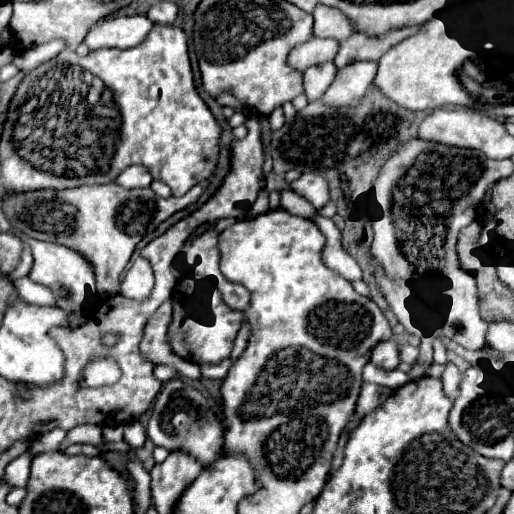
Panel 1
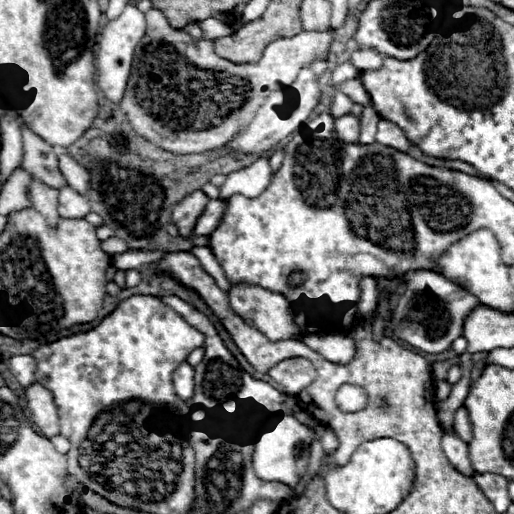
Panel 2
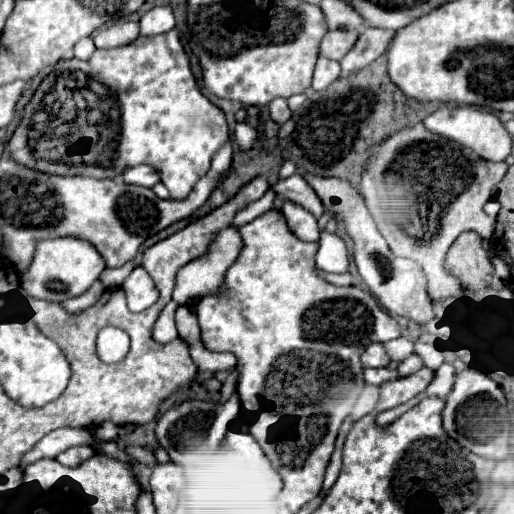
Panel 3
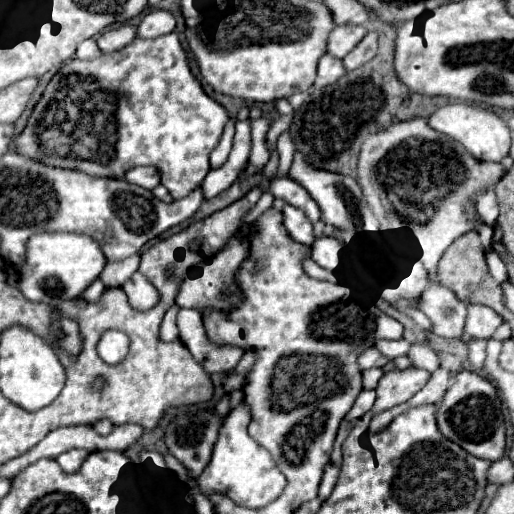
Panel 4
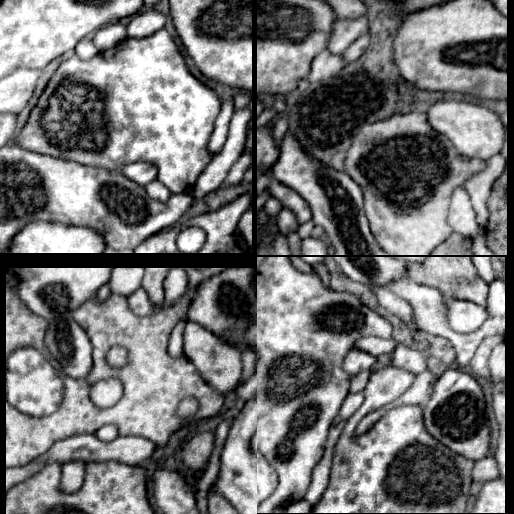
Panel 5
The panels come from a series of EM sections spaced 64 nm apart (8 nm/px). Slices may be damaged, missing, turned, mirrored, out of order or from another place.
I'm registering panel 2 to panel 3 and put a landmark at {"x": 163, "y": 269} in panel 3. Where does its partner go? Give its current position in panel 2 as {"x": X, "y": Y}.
{"x": 275, "y": 350}

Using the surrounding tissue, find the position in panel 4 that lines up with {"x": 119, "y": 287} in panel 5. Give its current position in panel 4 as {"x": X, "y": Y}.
{"x": 114, "y": 276}

